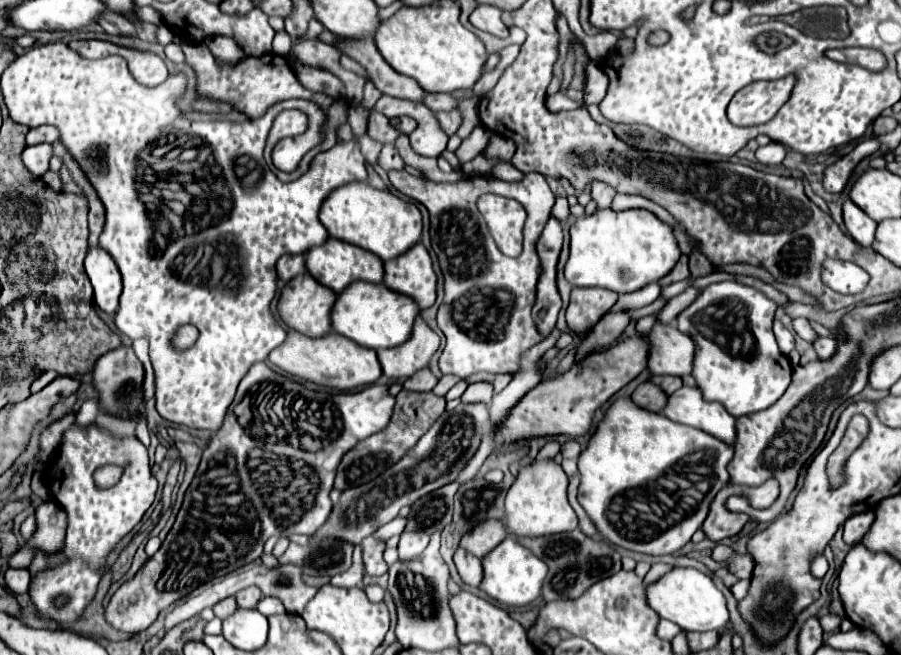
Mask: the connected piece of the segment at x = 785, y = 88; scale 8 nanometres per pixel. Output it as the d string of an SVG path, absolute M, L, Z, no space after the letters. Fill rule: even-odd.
M794 76L774 82L752 82L742 88L728 106L728 118L736 126L764 124L776 116L780 106L788 102L794 88Z

